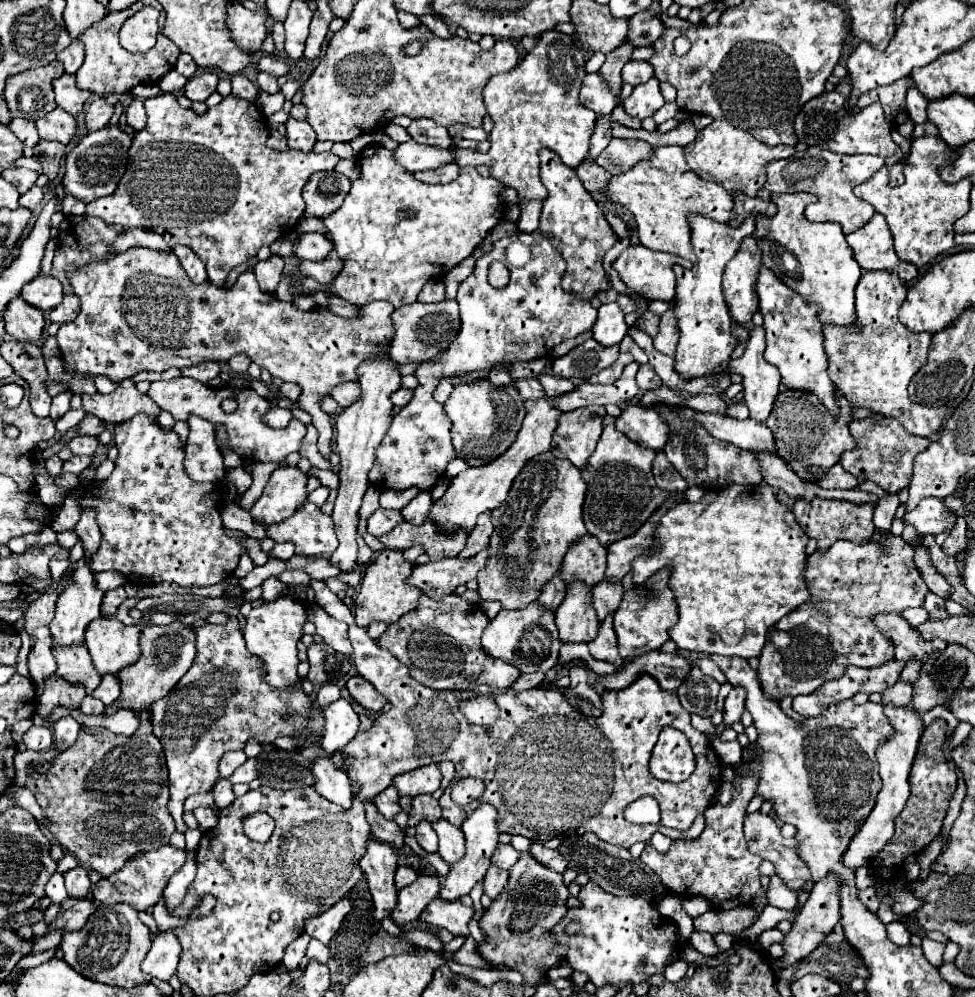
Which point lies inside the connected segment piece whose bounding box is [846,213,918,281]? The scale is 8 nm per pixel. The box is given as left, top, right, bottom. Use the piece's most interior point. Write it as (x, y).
(872, 246)

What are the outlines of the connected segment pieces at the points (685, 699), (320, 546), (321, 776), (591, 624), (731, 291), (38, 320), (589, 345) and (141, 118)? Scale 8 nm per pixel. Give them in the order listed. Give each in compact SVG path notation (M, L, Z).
M694 665L690 675L684 679L684 683L680 685L676 693L678 693L682 707L688 713L696 713L700 717L712 717L716 711L718 691L720 691L720 683L706 677L698 669L698 665Z
M308 501L288 517L288 521L270 525L268 537L276 543L292 541L296 545L296 555L322 555L338 547L332 517L324 515L318 505Z
M318 757L312 761L312 775L316 777L314 789L326 797L328 801L338 803L340 807L348 809L352 801L352 787L350 779L344 771L340 771L332 757Z
M582 581L566 587L566 597L556 609L556 627L560 641L592 641L598 633L596 609L592 609L592 591Z
M750 235L742 241L738 253L724 269L724 299L730 307L730 315L738 323L752 321L752 315L758 311L756 277L760 273L760 265L760 249L756 239Z
M14 297L4 313L6 333L18 341L38 341L44 327L44 313L40 309L32 309L32 305L24 303L22 297Z
M594 339L584 341L570 353L554 359L552 371L556 377L566 377L572 381L588 381L592 375L610 367L618 359L618 345L604 347Z
M134 99L128 105L126 113L128 113L128 125L130 127L134 127L136 131L144 129L144 125L146 125L146 111L144 111L144 103L140 99Z

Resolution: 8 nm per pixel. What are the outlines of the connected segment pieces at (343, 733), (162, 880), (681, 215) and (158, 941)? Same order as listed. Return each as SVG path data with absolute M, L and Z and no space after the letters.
M340 697L338 701L320 707L324 715L324 737L322 737L322 749L332 755L334 751L342 749L358 731L358 715L352 709L350 701Z
M170 843L156 849L156 851L150 851L150 853L138 853L118 873L100 879L100 883L94 887L92 897L98 905L128 903L136 911L146 911L148 907L154 907L160 901L168 879L182 869L184 861L186 861L186 849L178 849Z
M652 147L652 157L648 161L640 161L640 165L628 169L626 173L610 177L608 185L602 189L602 195L612 203L620 203L626 207L638 227L640 243L654 251L666 251L680 255L684 259L696 261L690 243L690 225L686 221L688 213L700 213L714 221L726 223L734 219L732 215L732 197L720 183L706 181L686 169L684 147Z
M164 931L152 937L152 947L142 961L144 973L168 981L176 973L176 965L180 961L180 941L176 941L176 933Z

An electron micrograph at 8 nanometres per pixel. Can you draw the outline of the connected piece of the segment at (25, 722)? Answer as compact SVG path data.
M22 719L22 721L16 721L14 725L12 725L12 737L14 737L14 741L20 745L22 743L22 735L28 731L32 727L32 721L30 719Z

